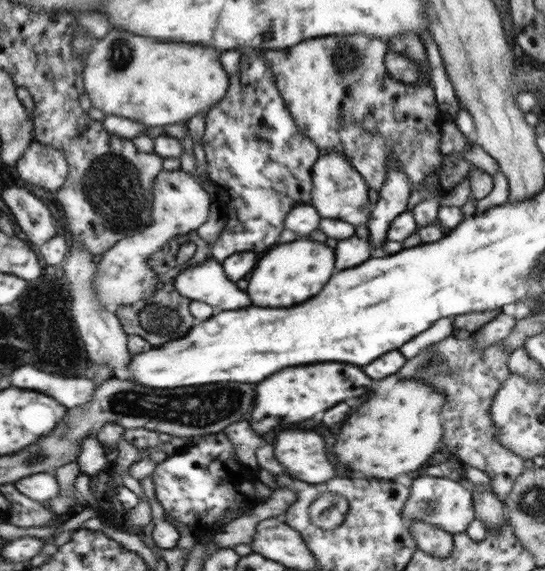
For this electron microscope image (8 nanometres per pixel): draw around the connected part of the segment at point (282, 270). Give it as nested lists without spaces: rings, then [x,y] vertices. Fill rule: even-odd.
[[[299,237],[299,241],[279,245],[271,249],[263,259],[259,259],[251,273],[247,291],[253,295],[253,305],[257,307],[293,307],[317,295],[331,279],[333,271],[335,253],[331,245],[327,247],[321,242],[309,241],[309,237]]]

